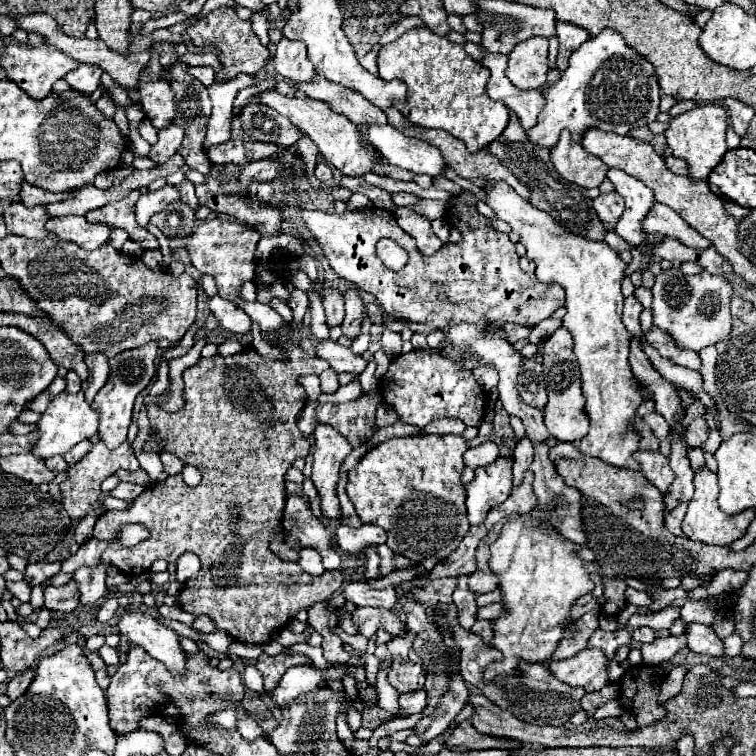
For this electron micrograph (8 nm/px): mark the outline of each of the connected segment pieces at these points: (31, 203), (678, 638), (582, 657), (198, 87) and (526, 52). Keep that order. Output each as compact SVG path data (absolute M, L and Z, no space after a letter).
M23 181L19 195L21 195L21 203L27 203L27 207L35 207L35 205L49 205L49 203L59 203L63 199L69 199L73 195L73 191L51 193L51 191L39 189L39 187L29 185L29 183Z
M687 633L683 635L669 635L667 639L653 639L651 643L639 643L631 641L629 647L635 647L643 653L643 663L659 665L669 661L677 651L687 647Z
M583 649L569 659L553 661L549 665L549 671L563 683L571 687L581 687L591 693L609 683L607 663L609 659L605 657L605 653L601 653L601 649Z
M175 61L173 65L167 67L167 73L169 73L169 85L175 93L175 107L177 107L177 113L175 113L175 119L173 123L183 127L185 129L185 139L183 139L183 145L179 147L179 155L183 155L185 163L191 167L191 169L197 169L199 173L207 175L209 169L211 169L211 163L203 151L203 139L205 139L205 131L207 131L207 121L209 121L209 115L211 115L211 99L209 99L209 91L203 87L201 81L193 79L193 75L189 73L189 65L183 63L183 61Z
M533 37L509 53L507 77L519 89L539 89L547 79L547 39Z

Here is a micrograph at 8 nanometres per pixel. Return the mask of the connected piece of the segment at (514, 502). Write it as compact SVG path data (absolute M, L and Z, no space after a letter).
M525 471L525 477L521 481L521 485L513 487L509 499L511 499L511 513L529 513L537 499L535 499L535 493L533 493L533 473L531 471Z

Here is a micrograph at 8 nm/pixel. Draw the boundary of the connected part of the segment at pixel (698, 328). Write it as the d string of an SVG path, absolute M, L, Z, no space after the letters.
M671 267L655 277L651 291L653 325L667 331L679 347L701 351L703 347L717 343L717 339L723 339L731 331L729 303L733 297L733 287L727 279L709 275L707 271L687 277L677 267Z

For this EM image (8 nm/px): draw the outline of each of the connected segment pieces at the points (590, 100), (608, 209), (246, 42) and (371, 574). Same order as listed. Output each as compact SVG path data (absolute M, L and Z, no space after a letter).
M605 29L571 53L569 67L563 71L561 79L549 87L547 105L543 107L537 125L529 129L527 135L531 141L551 149L563 129L569 129L575 141L581 141L583 131L589 127L627 135L631 129L653 123L657 113L659 83L655 67L629 47L621 33Z
M615 191L607 195L599 195L593 199L593 209L599 215L599 219L605 223L605 227L613 229L619 217L623 215L623 199Z
M217 7L213 9L205 19L197 21L187 29L193 45L215 45L221 51L219 61L225 67L227 77L233 77L235 73L256 74L264 67L268 58L269 51L265 45L261 45L259 37L253 33L251 23L243 21L237 17L237 13L231 7Z
M367 547L367 569L365 569L365 580L375 579L379 575L379 553L377 547Z

